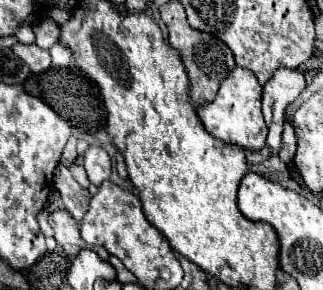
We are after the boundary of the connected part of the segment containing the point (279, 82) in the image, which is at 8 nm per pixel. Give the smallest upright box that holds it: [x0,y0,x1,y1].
[262,69,306,155]

